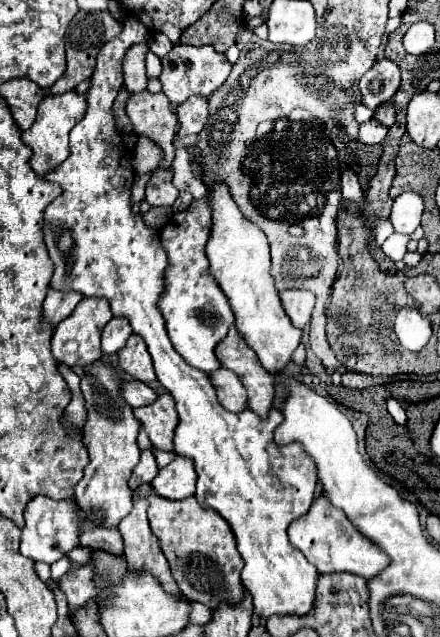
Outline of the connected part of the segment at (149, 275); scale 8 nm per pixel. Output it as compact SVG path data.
M134 16L125 19L123 31L119 37L112 39L98 53L94 73L90 75L90 87L86 91L86 115L76 127L70 131L70 155L68 159L52 173L48 179L62 187L60 199L54 199L44 209L44 243L48 249L48 257L54 263L54 273L50 287L56 291L78 291L82 297L104 297L110 303L114 317L126 317L136 335L140 335L154 361L156 377L160 385L174 397L176 411L180 423L176 427L174 445L178 455L186 455L194 459L198 485L196 485L196 499L202 507L212 507L218 511L232 527L238 553L244 561L242 569L242 583L254 597L254 613L258 617L270 615L296 615L306 617L314 611L316 599L316 581L318 571L316 567L296 549L288 539L288 527L292 521L300 519L308 513L312 501L316 499L316 473L312 463L304 459L304 451L300 447L276 447L274 443L274 429L276 419L280 419L280 411L272 409L268 419L260 421L256 413L242 411L230 413L226 411L218 399L216 391L210 383L210 377L194 367L190 367L172 347L164 319L156 309L156 301L164 289L164 267L166 255L160 247L158 233L148 229L140 215L132 213L130 209L130 187L134 181L134 171L130 167L130 153L120 145L120 135L114 127L112 117L112 103L116 99L118 89L122 87L122 57L130 45L146 42L150 36L149 30Z

